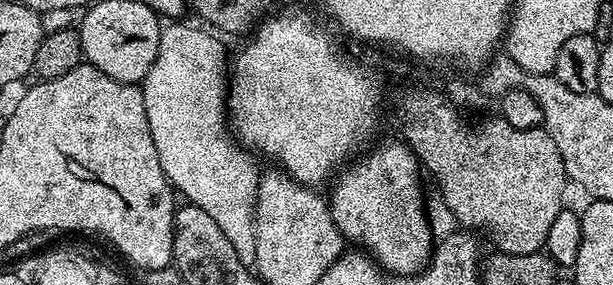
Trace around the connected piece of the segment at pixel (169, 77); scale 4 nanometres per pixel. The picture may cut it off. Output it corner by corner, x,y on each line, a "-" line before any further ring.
172,21
161,30
160,40
158,41
158,57
154,57
154,65
150,65
150,73
146,73
142,84
144,104
146,105
146,121
150,121
150,137
154,137
154,149
158,149
158,161
162,161
162,169
166,173
168,182
181,196
184,194
188,198
185,200
191,206
203,209
218,224
218,229
222,229
222,233
226,233
226,241
230,241
234,253
238,253
238,261
242,261
245,265
252,265
256,261
254,221
256,220
256,198
258,197
261,172
256,171
256,163
252,160
255,158
237,142
230,130
230,115
226,110
226,59
224,63
224,47
215,39
217,36
211,30
205,29
203,26
200,27
187,27
184,21

